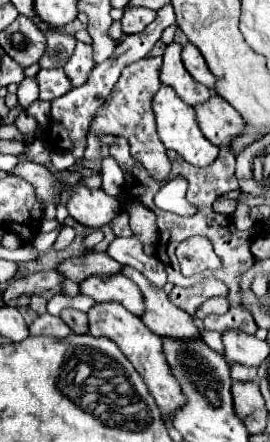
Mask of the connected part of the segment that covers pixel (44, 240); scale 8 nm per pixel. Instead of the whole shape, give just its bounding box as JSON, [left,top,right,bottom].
[34,224,64,250]

